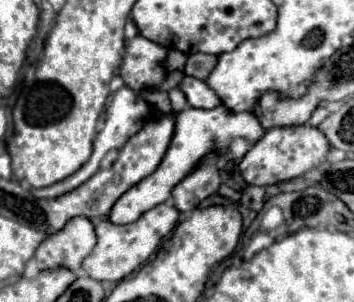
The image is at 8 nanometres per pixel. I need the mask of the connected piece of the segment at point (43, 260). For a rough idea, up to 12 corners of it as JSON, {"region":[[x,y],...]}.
{"region":[[72,218],[36,250],[38,268],[78,272],[92,252],[94,224]]}

